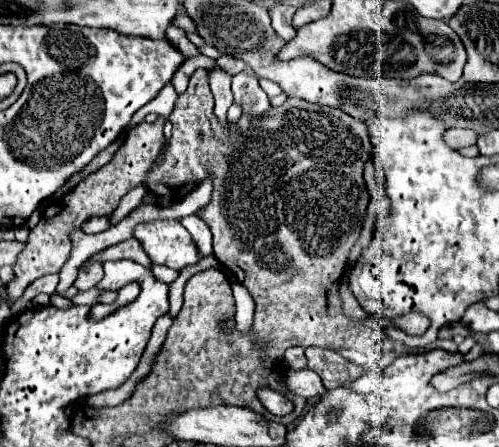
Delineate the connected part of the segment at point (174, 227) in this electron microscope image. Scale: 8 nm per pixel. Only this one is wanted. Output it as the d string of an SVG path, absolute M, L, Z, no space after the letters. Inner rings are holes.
M178 220L142 222L132 234L152 260L152 264L182 270L200 260L196 244Z

